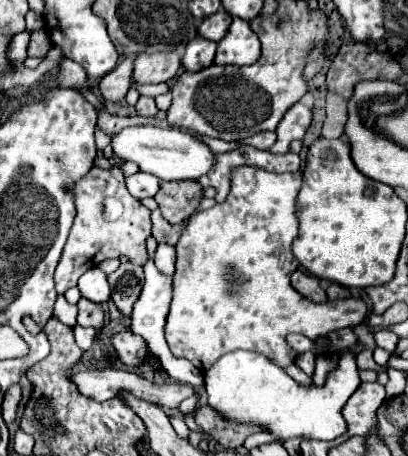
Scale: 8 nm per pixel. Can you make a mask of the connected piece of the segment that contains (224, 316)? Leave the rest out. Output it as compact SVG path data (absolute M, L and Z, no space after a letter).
M242 165L234 169L230 181L226 201L194 213L176 245L174 299L166 323L166 341L174 357L188 359L200 371L208 371L224 353L236 349L260 353L268 361L274 361L274 365L288 367L296 357L296 351L292 351L286 341L290 333L318 339L344 327L356 327L366 317L366 303L354 297L314 303L296 293L290 285L290 275L298 269L298 259L292 255L292 241L298 235L298 219L294 211L296 195L302 187L302 171L278 175Z

